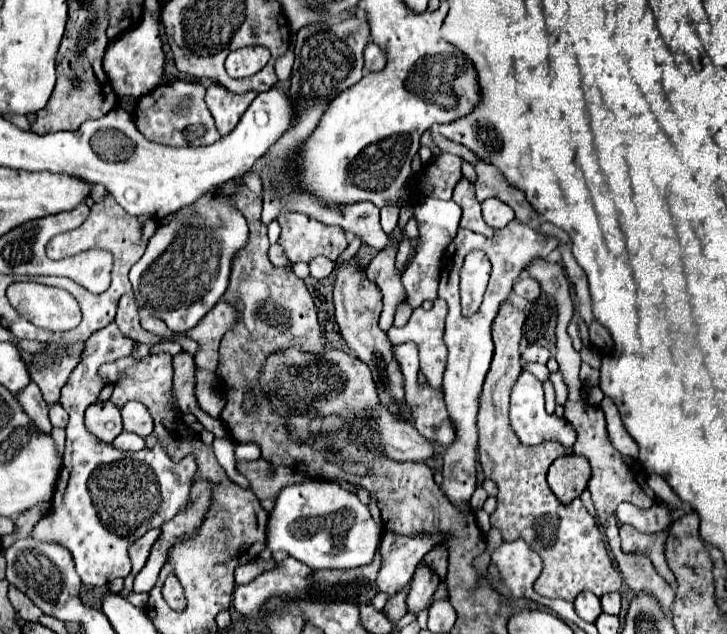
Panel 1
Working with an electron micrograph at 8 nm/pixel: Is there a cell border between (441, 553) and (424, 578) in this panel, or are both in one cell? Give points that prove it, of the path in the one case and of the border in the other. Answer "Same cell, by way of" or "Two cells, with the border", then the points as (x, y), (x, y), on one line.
Two cells, with the border (421, 563), (435, 571), (435, 574), (442, 581)

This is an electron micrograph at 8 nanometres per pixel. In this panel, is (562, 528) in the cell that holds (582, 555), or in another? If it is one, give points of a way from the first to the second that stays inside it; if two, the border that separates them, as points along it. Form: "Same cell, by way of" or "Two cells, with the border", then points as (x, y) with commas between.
Same cell, by way of (582, 545)

